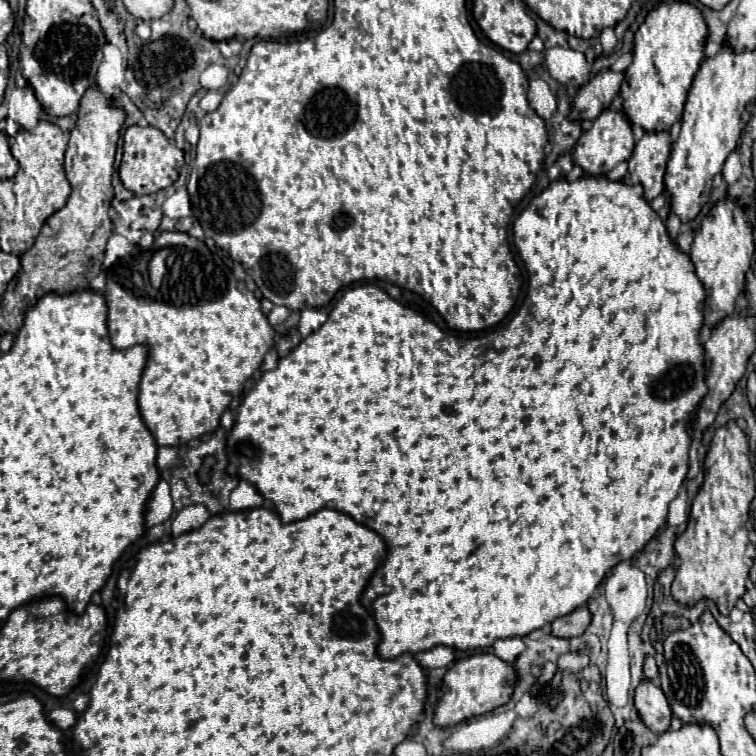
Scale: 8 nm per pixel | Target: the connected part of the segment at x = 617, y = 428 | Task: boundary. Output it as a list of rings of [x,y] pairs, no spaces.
[[[584,175],[578,181],[556,179],[540,195],[536,195],[530,201],[530,205],[520,213],[520,217],[514,221],[514,245],[518,247],[518,253],[520,253],[520,257],[528,269],[530,287],[528,287],[528,297],[526,297],[524,307],[520,309],[520,313],[512,321],[500,325],[498,329],[488,329],[482,335],[462,337],[462,335],[452,335],[452,333],[442,331],[434,321],[426,319],[418,311],[404,307],[402,303],[392,299],[382,287],[360,285],[360,287],[348,289],[342,295],[342,299],[336,303],[332,313],[328,315],[328,321],[318,331],[314,331],[306,339],[302,339],[296,349],[292,349],[286,357],[282,357],[278,361],[278,367],[274,371],[266,371],[262,375],[262,379],[250,389],[250,393],[244,397],[242,405],[236,411],[236,425],[232,427],[232,431],[228,435],[226,453],[230,455],[230,467],[228,467],[230,475],[238,475],[240,479],[244,477],[252,485],[256,485],[256,489],[260,489],[260,493],[274,503],[276,511],[280,513],[282,523],[292,523],[292,521],[304,519],[306,515],[312,515],[324,507],[330,507],[330,509],[336,509],[336,511],[350,515],[354,521],[374,529],[378,535],[384,537],[386,547],[388,547],[388,557],[384,559],[380,569],[376,569],[376,573],[372,575],[372,579],[370,579],[370,583],[362,595],[362,603],[372,609],[374,619],[378,623],[378,629],[382,633],[382,641],[378,645],[378,655],[382,659],[396,659],[402,653],[426,651],[426,649],[432,649],[434,645],[446,645],[446,647],[462,649],[462,651],[484,649],[484,647],[494,645],[496,639],[524,637],[536,629],[542,629],[546,623],[552,623],[554,619],[572,613],[576,607],[584,605],[594,595],[594,591],[600,585],[600,581],[604,579],[606,571],[610,571],[620,561],[628,561],[628,559],[636,557],[636,553],[642,551],[652,537],[656,537],[656,533],[666,523],[668,503],[678,497],[678,489],[682,487],[686,473],[688,473],[690,421],[692,421],[692,417],[696,417],[698,405],[704,399],[704,395],[708,393],[708,387],[706,387],[708,361],[704,355],[704,347],[700,343],[700,331],[704,325],[704,309],[702,307],[704,307],[706,291],[704,291],[704,285],[694,271],[690,255],[680,251],[678,245],[670,239],[670,235],[666,233],[664,221],[646,201],[642,185],[626,185],[624,181],[610,181],[606,175]]]

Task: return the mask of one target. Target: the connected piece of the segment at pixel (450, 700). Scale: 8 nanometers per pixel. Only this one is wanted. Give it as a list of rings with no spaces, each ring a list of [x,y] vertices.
[[[474,653],[470,657],[458,659],[444,677],[444,685],[442,685],[444,695],[438,701],[434,723],[438,727],[450,727],[464,719],[484,715],[484,713],[494,711],[496,707],[506,705],[512,697],[516,681],[518,681],[518,675],[516,675],[514,665],[502,661],[494,653]]]

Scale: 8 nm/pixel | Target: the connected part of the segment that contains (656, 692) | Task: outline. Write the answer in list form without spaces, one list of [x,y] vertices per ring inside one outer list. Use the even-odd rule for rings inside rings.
[[[642,681],[638,687],[636,687],[636,693],[634,693],[634,705],[638,709],[638,715],[640,719],[644,721],[644,725],[656,733],[656,735],[662,735],[664,731],[670,729],[670,717],[672,717],[672,711],[670,711],[670,705],[662,693],[662,689],[654,683],[654,681]]]

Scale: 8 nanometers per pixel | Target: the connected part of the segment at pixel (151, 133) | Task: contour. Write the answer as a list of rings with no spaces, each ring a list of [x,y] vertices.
[[[132,125],[124,133],[124,145],[122,145],[122,163],[120,163],[120,181],[124,183],[126,189],[134,191],[136,195],[150,195],[154,191],[170,187],[180,173],[180,167],[184,165],[184,153],[182,149],[176,147],[174,141],[170,141],[162,131],[156,127],[140,127]]]

